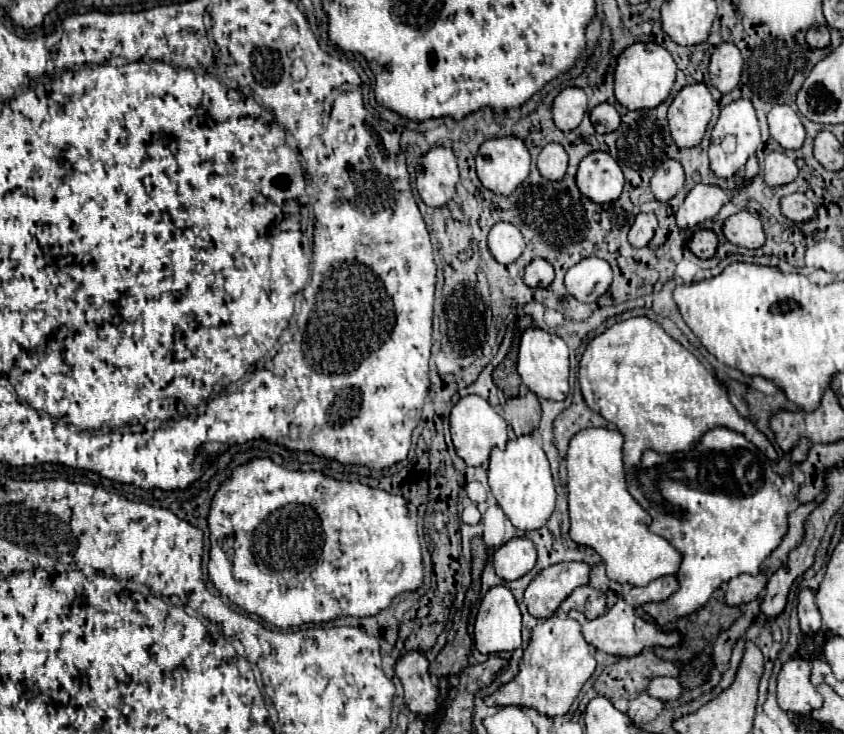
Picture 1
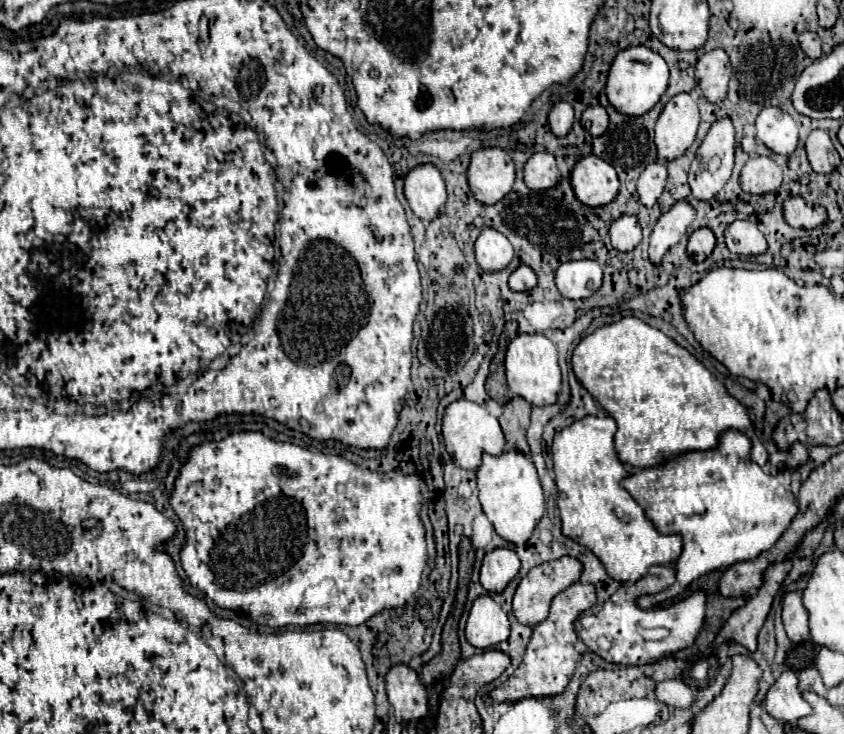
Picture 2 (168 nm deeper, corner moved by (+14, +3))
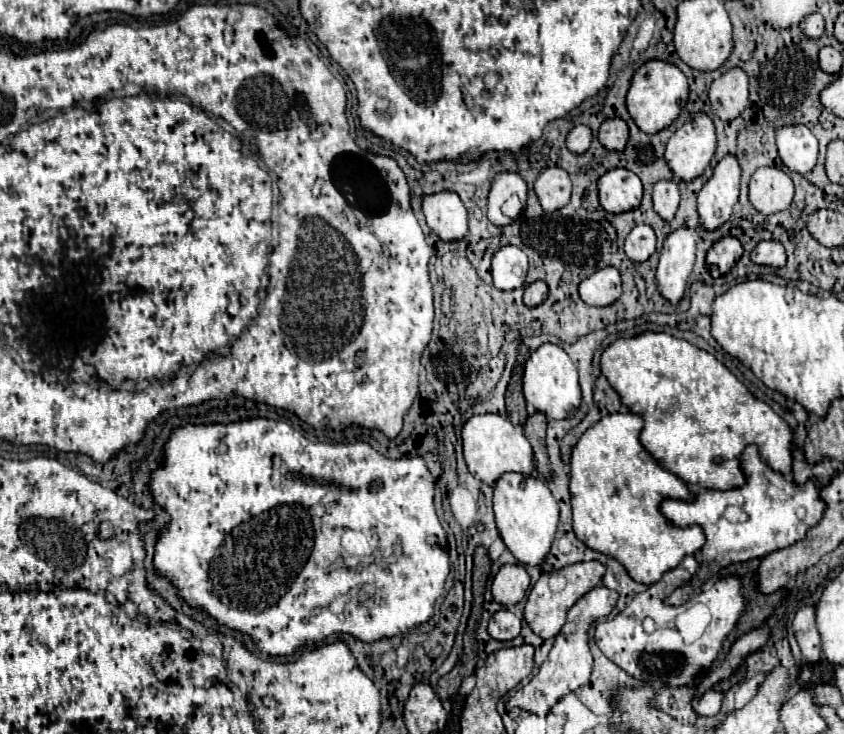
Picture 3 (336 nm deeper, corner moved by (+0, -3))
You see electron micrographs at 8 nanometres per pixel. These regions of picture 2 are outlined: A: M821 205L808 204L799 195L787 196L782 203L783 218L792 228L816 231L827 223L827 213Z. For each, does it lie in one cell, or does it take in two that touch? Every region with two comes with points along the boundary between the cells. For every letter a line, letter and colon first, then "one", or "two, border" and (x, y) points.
A: one

